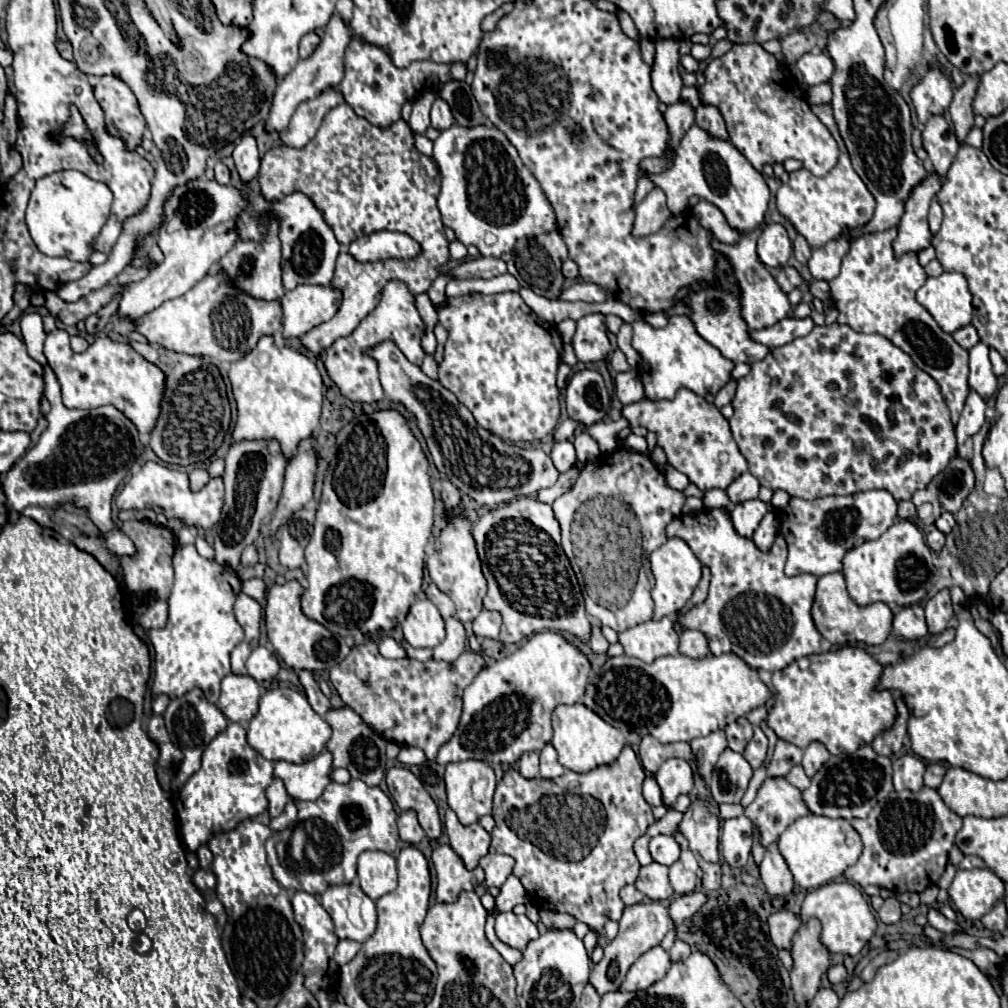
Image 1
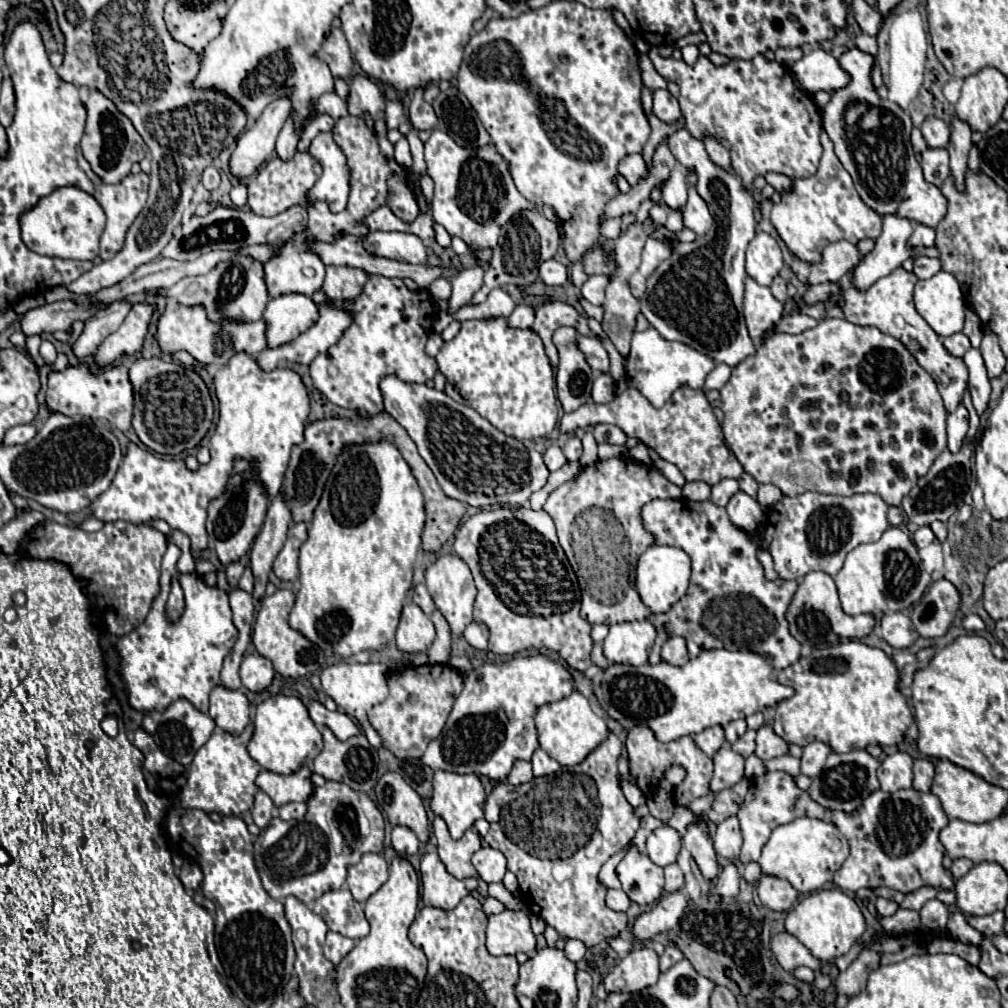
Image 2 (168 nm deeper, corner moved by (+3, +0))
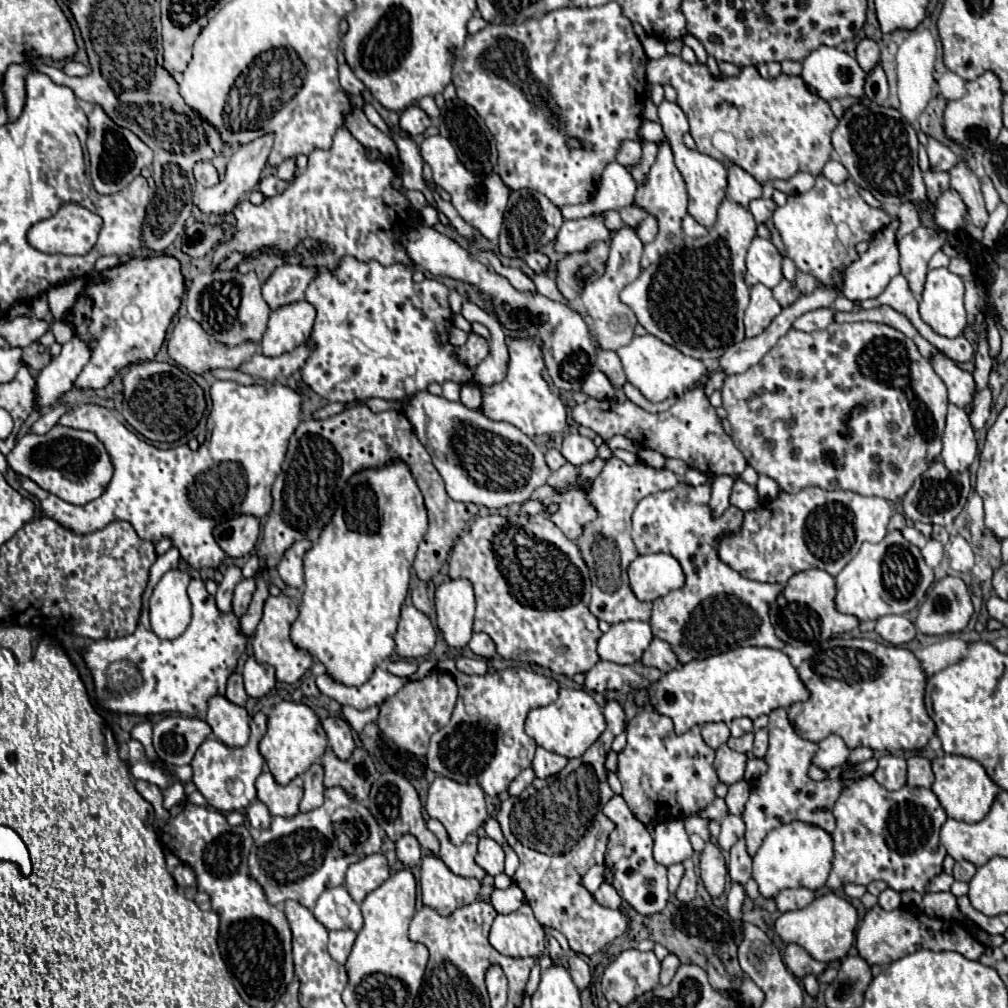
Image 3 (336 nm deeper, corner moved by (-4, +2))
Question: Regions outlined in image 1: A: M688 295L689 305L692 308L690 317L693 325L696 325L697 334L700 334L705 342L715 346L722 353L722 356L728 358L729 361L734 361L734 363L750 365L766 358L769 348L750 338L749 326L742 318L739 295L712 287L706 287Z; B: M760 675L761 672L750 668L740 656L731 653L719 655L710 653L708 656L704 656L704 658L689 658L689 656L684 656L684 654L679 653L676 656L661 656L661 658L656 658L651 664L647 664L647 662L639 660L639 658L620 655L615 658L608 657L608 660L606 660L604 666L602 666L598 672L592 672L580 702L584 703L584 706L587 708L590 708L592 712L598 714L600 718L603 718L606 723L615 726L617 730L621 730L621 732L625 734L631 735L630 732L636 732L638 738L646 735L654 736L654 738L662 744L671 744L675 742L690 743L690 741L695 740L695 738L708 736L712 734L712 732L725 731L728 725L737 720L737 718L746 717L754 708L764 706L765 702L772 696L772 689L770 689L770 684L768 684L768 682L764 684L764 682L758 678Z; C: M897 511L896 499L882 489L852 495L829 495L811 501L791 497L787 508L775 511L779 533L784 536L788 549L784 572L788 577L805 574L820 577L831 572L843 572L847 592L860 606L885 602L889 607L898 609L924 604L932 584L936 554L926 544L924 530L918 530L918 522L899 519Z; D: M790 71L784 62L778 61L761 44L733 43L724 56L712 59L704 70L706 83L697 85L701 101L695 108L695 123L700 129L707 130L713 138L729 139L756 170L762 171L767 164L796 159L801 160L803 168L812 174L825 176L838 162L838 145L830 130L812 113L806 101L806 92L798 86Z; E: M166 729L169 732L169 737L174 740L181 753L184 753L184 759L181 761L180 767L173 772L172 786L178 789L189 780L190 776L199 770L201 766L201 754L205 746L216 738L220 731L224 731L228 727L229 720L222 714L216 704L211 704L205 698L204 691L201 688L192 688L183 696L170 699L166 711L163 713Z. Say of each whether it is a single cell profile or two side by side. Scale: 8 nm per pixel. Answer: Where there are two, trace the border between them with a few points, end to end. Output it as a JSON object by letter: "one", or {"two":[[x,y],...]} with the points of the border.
{"A":"one","B":"one","C":{"two":[[898,519],[875,539],[866,540],[852,547],[843,556],[841,571]]},"D":{"two":[[701,101],[706,104],[712,104],[719,111],[729,138]]},"E":"one"}

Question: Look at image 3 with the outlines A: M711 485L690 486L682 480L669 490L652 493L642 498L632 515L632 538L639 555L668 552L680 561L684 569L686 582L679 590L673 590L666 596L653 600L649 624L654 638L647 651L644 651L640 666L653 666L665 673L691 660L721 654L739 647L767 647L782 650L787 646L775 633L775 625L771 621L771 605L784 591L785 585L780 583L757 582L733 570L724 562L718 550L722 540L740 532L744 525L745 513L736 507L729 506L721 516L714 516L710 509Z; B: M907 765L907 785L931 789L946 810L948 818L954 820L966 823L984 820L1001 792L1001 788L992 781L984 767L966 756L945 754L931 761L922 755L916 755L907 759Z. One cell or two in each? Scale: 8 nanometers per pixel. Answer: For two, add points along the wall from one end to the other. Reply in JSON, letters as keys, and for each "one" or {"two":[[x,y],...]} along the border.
{"A":{"two":[[654,637],[664,639],[671,646],[671,649],[681,663]]},"B":{"two":[[932,761],[931,770],[934,778],[931,788]]}}

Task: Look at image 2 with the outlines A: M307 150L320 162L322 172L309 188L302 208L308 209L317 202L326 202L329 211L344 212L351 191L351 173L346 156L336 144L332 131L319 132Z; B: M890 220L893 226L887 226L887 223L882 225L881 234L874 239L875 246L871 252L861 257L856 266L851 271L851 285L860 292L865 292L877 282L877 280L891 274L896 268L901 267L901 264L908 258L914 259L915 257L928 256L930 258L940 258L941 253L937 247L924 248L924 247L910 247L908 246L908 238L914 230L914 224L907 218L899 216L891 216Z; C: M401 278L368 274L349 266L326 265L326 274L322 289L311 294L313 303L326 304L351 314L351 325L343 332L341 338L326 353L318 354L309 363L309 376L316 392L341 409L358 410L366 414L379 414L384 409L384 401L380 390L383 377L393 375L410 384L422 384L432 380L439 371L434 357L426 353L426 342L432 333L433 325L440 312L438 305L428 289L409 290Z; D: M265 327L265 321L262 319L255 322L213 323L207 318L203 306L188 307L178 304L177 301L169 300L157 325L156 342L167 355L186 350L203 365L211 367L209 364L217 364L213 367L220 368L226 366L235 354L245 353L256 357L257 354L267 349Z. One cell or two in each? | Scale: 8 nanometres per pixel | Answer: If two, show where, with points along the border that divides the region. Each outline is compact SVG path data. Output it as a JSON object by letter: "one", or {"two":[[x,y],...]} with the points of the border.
{"A":"one","B":"one","C":{"two":[[368,274],[360,292],[352,298],[330,299],[322,289]]},"D":"one"}

